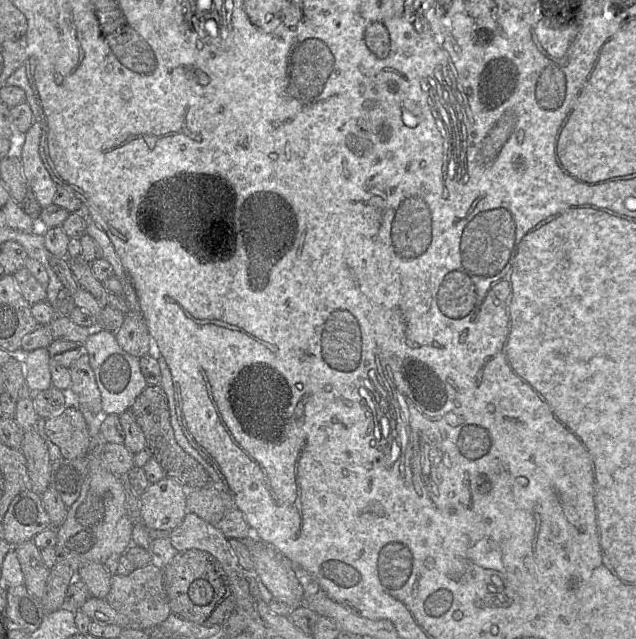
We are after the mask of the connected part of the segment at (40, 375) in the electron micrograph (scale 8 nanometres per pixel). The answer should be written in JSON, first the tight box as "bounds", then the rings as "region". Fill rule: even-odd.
{"bounds":[21,348,52,393],"region":[[[38,348],[21,354],[25,368],[28,388],[32,393],[43,391],[52,386],[50,354],[47,348]]]}

